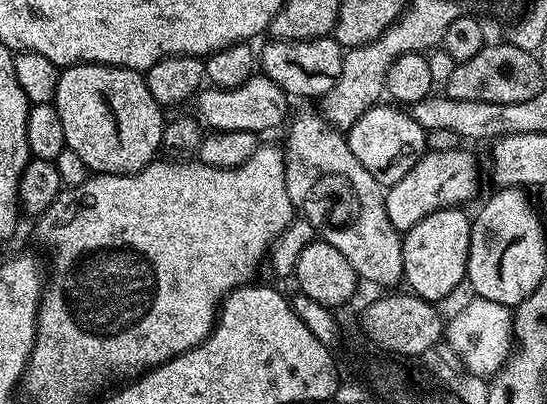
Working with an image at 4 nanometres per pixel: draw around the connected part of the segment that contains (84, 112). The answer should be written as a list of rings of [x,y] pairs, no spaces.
[[[98,64],[68,66],[57,80],[53,105],[61,120],[61,132],[65,132],[66,149],[75,152],[84,161],[88,171],[95,174],[136,174],[150,162],[156,161],[160,153],[165,110],[153,100],[153,96],[149,96],[144,75],[138,70]]]

